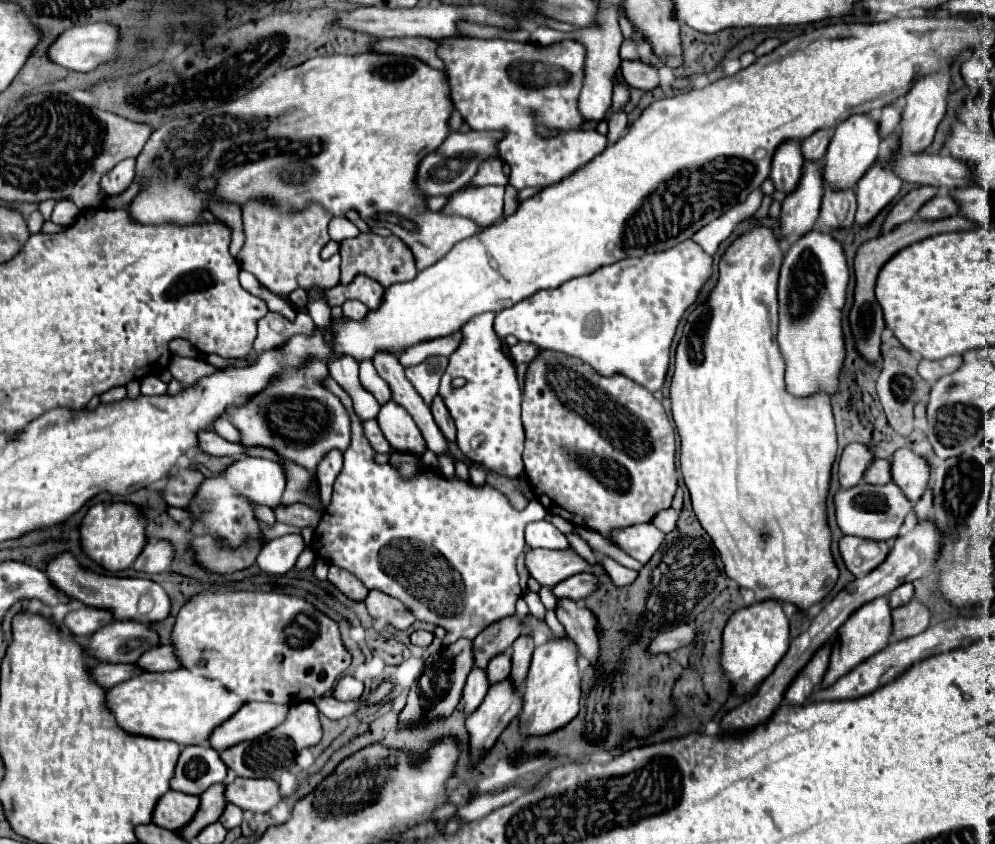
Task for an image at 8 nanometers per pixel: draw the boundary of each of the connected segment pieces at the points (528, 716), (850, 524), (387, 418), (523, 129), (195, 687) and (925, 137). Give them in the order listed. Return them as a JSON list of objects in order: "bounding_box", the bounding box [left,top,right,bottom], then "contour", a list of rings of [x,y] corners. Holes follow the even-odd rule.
[{"bounding_box":[519,638,579,738],"contour":[[[553,638],[535,648],[529,674],[523,684],[523,708],[519,714],[519,734],[521,738],[549,736],[559,728],[567,726],[579,712],[579,668],[577,668],[577,648],[571,638]]]},{"bounding_box":[835,482,913,540],"contour":[[[859,482],[849,490],[839,490],[835,496],[835,516],[843,534],[857,536],[865,540],[889,540],[899,536],[899,528],[905,516],[911,512],[913,504],[905,498],[901,488],[893,482],[885,486],[873,486]]]},{"bounding_box":[377,402,427,456],"contour":[[[387,402],[385,406],[381,406],[377,424],[391,448],[395,448],[397,452],[411,452],[421,456],[427,450],[419,428],[415,428],[409,412],[403,406],[395,402]]]},{"bounding_box":[439,38,607,190],"contour":[[[445,38],[439,42],[439,58],[447,66],[451,98],[461,118],[473,130],[507,130],[507,136],[499,142],[499,152],[511,166],[509,178],[517,190],[555,184],[607,148],[607,138],[595,128],[581,128],[585,122],[577,112],[577,96],[583,84],[585,48],[579,42],[561,40],[549,46],[477,38]],[[535,124],[563,134],[539,138]]]},{"bounding_box":[107,668,239,746],"contour":[[[183,668],[171,672],[143,672],[107,690],[107,708],[119,728],[125,728],[127,734],[153,736],[181,746],[207,744],[207,736],[233,716],[239,706],[239,698],[227,692],[221,684]]]},{"bounding_box":[899,72,949,154],"contour":[[[937,72],[937,74],[929,74],[923,80],[919,80],[909,92],[907,92],[907,106],[901,114],[901,130],[899,130],[899,142],[901,142],[901,152],[905,154],[919,154],[925,148],[929,148],[929,144],[933,142],[937,124],[941,122],[941,118],[945,116],[945,98],[947,98],[947,90],[949,90],[949,74],[947,72]]]}]

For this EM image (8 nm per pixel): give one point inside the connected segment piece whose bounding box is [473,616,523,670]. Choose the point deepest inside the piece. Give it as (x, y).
(493, 641)

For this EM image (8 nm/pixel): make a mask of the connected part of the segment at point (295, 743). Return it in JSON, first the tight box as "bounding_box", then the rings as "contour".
{"bounding_box":[221,702,321,778],"contour":[[[301,702],[301,704],[293,704],[289,708],[287,720],[283,720],[283,724],[279,724],[277,728],[273,728],[271,732],[267,732],[255,740],[241,742],[233,748],[223,750],[221,760],[227,764],[227,768],[231,768],[241,778],[273,778],[279,774],[279,770],[293,766],[299,750],[315,746],[315,744],[319,744],[319,740],[321,740],[319,710],[311,702]]]}

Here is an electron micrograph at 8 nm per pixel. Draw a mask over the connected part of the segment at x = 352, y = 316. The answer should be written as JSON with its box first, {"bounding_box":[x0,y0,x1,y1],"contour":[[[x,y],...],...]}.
{"bounding_box":[343,300,367,320],"contour":[[[349,300],[343,304],[343,316],[347,316],[349,320],[361,320],[363,316],[367,316],[367,306],[359,300]]]}

